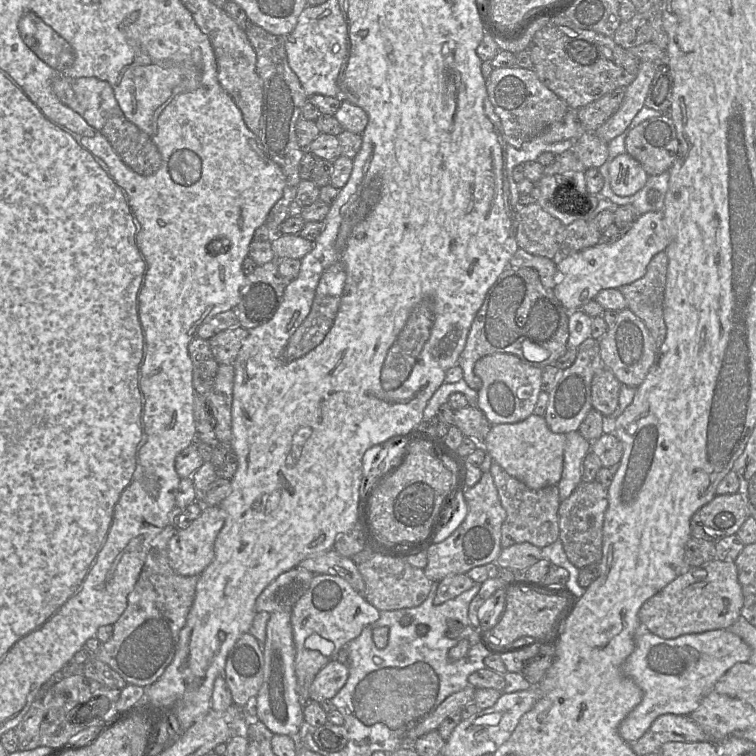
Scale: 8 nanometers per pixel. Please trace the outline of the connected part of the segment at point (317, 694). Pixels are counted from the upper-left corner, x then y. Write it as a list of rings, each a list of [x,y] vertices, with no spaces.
[[[338,661],[329,662],[315,676],[309,688],[310,700],[318,703],[331,700],[345,685],[348,675],[347,665]]]

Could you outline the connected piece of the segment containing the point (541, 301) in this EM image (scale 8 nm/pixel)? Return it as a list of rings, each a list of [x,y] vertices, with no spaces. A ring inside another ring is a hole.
[[[508,267],[488,290],[472,322],[465,348],[457,363],[463,370],[463,380],[478,391],[482,381],[474,373],[474,365],[480,358],[493,353],[516,355],[524,363],[540,369],[548,365],[555,366],[556,360],[568,350],[569,315],[570,311],[556,298],[553,290],[542,285],[535,269]],[[524,340],[543,348],[547,358],[541,362],[530,362],[522,348]]]

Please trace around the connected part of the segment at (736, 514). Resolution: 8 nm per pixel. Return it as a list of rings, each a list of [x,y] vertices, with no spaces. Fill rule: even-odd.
[[[738,492],[717,494],[691,517],[691,535],[717,542],[726,536],[737,534],[749,517],[747,503]]]

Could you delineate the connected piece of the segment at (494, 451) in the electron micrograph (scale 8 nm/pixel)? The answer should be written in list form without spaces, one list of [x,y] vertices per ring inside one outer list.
[[[535,414],[517,423],[492,425],[485,439],[486,452],[493,461],[531,489],[558,484],[563,471],[565,443],[565,434],[552,432],[545,418]]]

